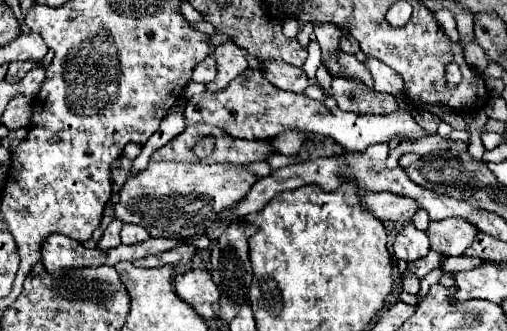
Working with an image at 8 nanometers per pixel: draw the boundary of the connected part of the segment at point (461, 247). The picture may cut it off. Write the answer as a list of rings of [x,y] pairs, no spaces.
[[[448,217],[444,221],[432,221],[428,227],[428,237],[434,251],[446,255],[462,255],[472,239],[476,239],[476,225],[464,221],[464,217]]]

